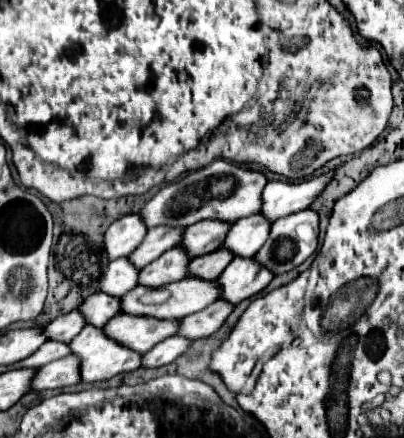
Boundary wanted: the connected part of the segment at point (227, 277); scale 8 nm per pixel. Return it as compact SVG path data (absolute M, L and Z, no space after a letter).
M238 256L220 274L218 282L222 284L222 298L238 304L264 290L272 278L274 272L264 268L258 260Z

